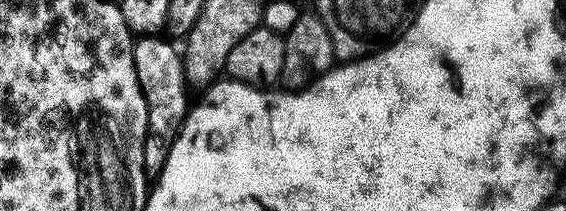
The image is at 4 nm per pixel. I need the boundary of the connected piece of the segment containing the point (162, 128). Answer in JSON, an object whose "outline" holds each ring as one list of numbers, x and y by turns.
{"outline":[[150,34,145,38,135,39,134,65,136,78,140,82,142,96,146,100,148,110,148,131,144,142,144,166,146,175,156,178,162,172,170,147,174,145,176,130,181,128,188,111,186,104,186,71,182,68,182,56,169,44,171,41,158,40,157,35]]}

